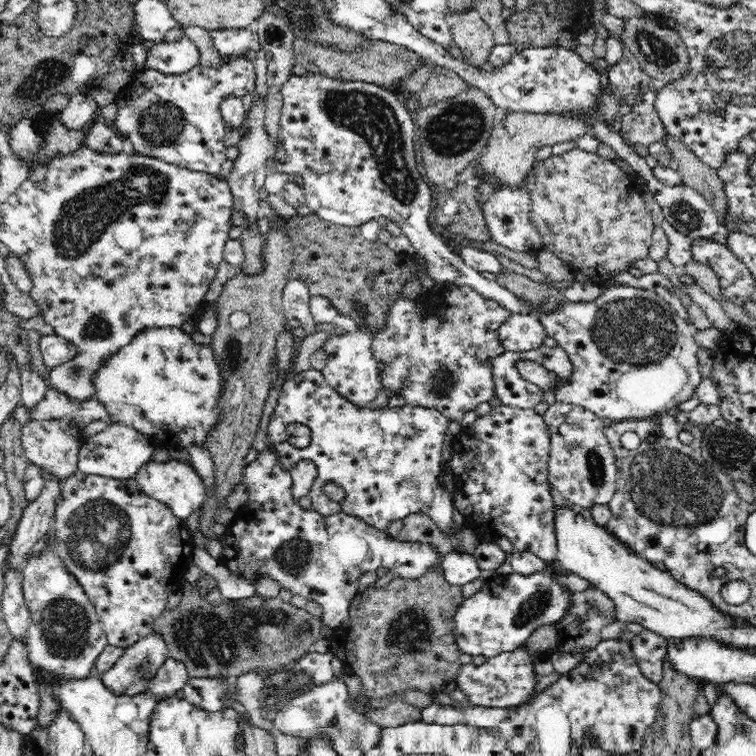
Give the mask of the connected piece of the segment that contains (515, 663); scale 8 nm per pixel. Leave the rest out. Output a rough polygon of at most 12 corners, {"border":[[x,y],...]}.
{"border":[[504,651],[462,664],[470,704],[516,707],[536,686],[534,658]]}

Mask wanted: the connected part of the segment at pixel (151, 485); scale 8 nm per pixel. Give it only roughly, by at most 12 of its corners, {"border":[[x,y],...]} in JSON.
{"border":[[144,463],[133,478],[182,521],[208,489],[190,463]]}

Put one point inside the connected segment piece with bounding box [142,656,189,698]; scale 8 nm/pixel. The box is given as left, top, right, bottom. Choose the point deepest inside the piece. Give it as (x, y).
(170, 678)

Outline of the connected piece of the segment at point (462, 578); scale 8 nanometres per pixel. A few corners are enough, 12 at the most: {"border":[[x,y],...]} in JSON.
{"border":[[449,552],[441,557],[443,575],[454,586],[479,578],[473,555]]}

